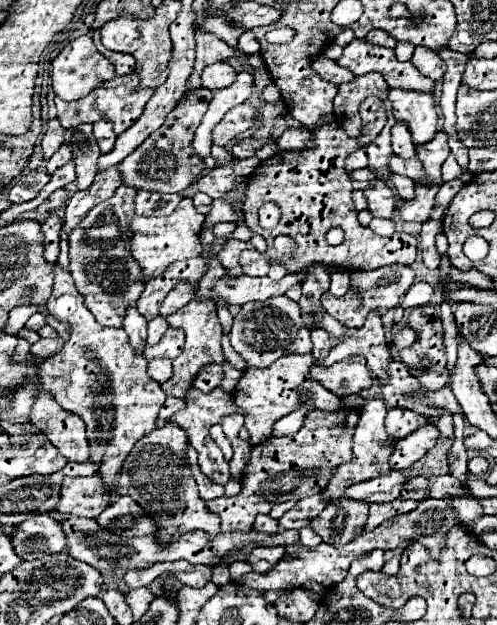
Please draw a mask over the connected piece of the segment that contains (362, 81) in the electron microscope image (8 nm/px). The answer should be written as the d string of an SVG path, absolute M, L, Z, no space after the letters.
M378 72L356 76L352 82L340 84L334 98L334 116L336 122L350 134L358 136L362 130L362 118L358 106L368 96L382 96L388 90L386 80Z

